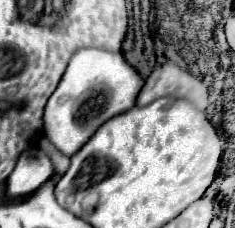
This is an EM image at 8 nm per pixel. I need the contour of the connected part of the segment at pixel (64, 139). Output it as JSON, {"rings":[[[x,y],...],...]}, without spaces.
{"rings":[[[78,49],[72,55],[56,91],[50,95],[44,107],[42,123],[48,139],[64,155],[74,155],[104,121],[134,107],[134,99],[142,85],[144,79],[122,57],[122,53],[112,53],[104,49]]]}

